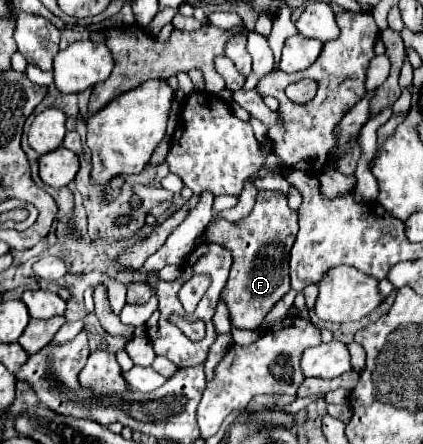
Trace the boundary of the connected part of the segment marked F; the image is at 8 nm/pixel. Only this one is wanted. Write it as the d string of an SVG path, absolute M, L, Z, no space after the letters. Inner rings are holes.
M260 190L254 210L240 222L216 220L208 224L204 238L232 250L234 264L220 300L228 306L234 328L256 330L270 308L290 290L288 254L298 232L298 214L288 208L282 192Z

